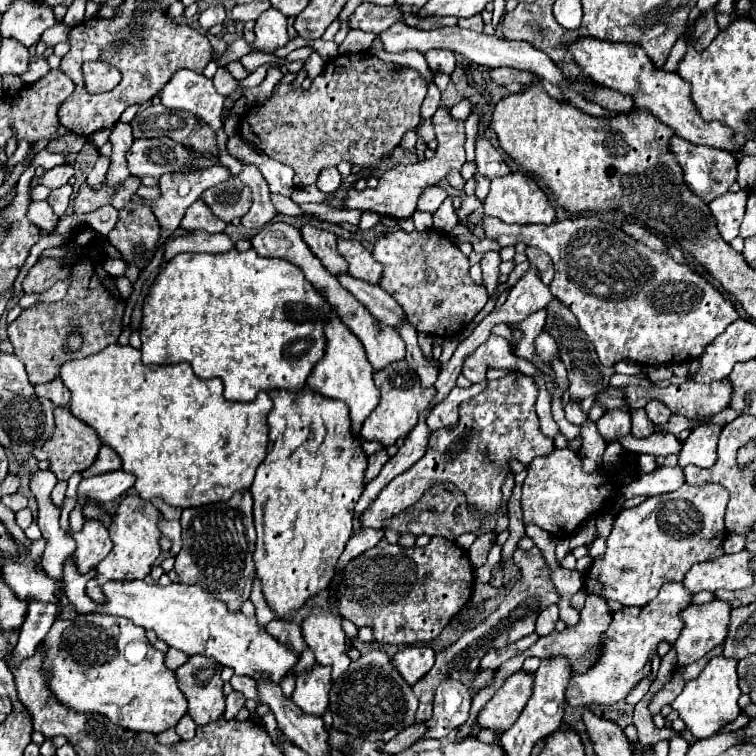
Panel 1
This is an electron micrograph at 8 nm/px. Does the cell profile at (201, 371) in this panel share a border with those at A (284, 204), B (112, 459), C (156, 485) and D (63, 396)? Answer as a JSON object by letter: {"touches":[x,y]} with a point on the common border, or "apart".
{"A":"apart","B":"apart","C":{"touches":[201,378]},"D":"apart"}

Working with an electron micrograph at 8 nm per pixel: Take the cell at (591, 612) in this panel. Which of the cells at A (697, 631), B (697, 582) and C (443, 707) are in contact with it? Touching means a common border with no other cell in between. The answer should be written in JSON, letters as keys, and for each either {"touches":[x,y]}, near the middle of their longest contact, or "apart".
{"A":"apart","B":"apart","C":{"touches":[468,714]}}

